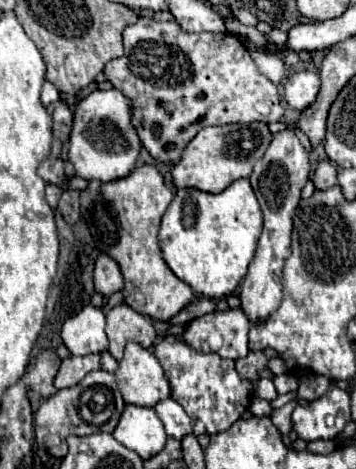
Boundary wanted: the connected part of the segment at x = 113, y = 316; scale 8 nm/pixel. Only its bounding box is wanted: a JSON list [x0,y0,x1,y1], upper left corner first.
[106,303,158,361]

